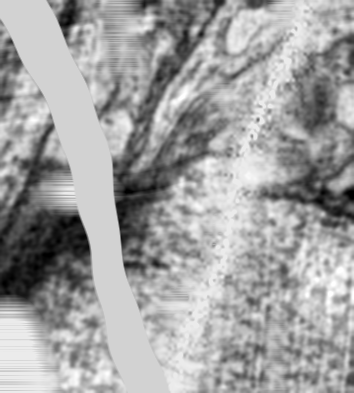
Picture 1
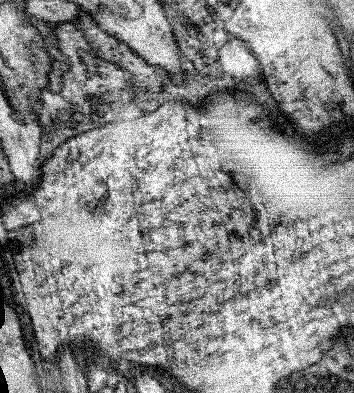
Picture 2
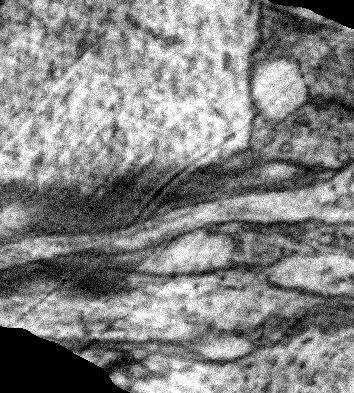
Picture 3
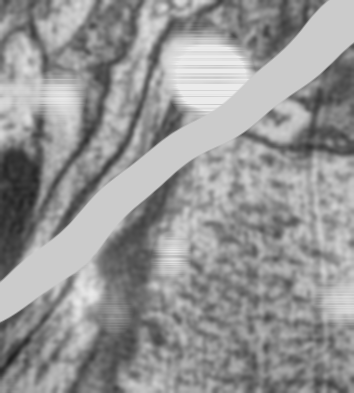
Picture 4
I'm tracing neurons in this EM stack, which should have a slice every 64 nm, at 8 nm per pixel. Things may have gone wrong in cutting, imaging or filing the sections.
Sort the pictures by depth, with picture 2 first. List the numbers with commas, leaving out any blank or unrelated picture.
2, 1, 3, 4

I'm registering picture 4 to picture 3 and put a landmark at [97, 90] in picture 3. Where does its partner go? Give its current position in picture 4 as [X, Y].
[202, 281]

